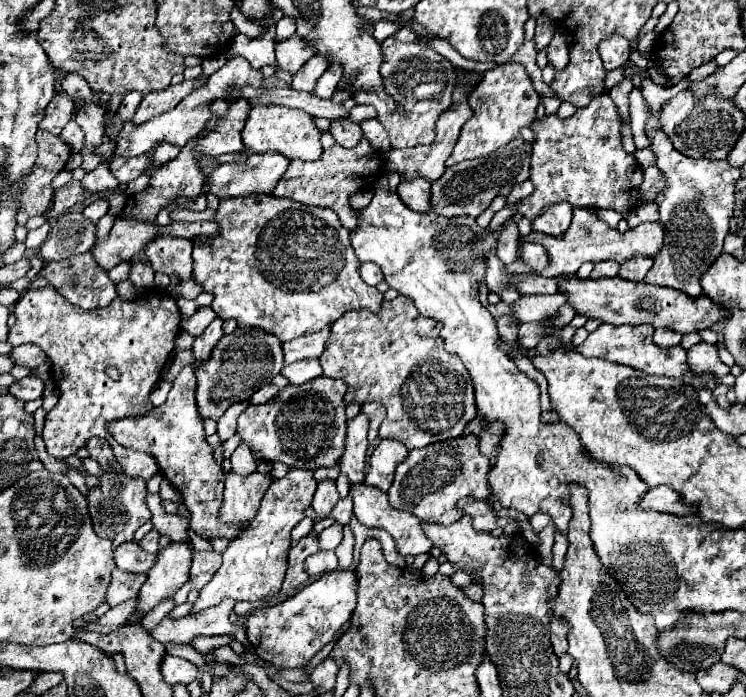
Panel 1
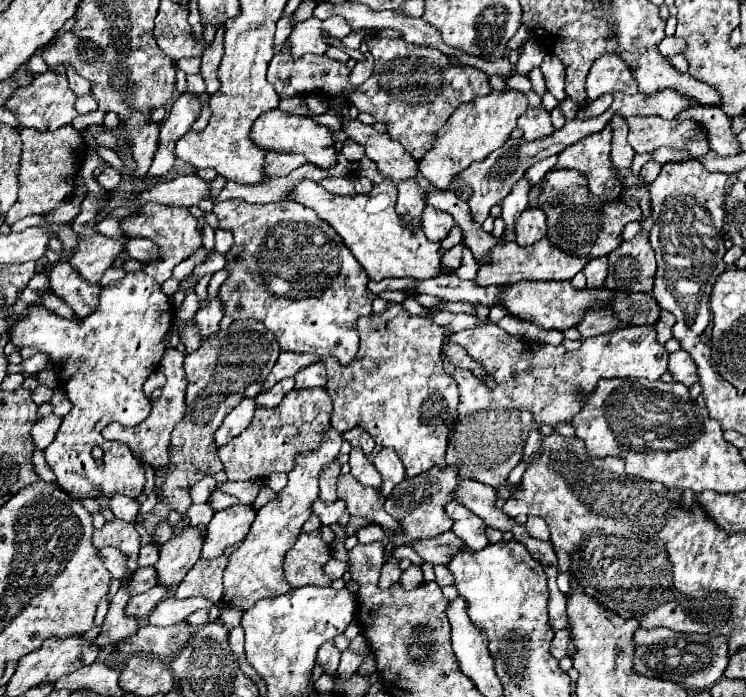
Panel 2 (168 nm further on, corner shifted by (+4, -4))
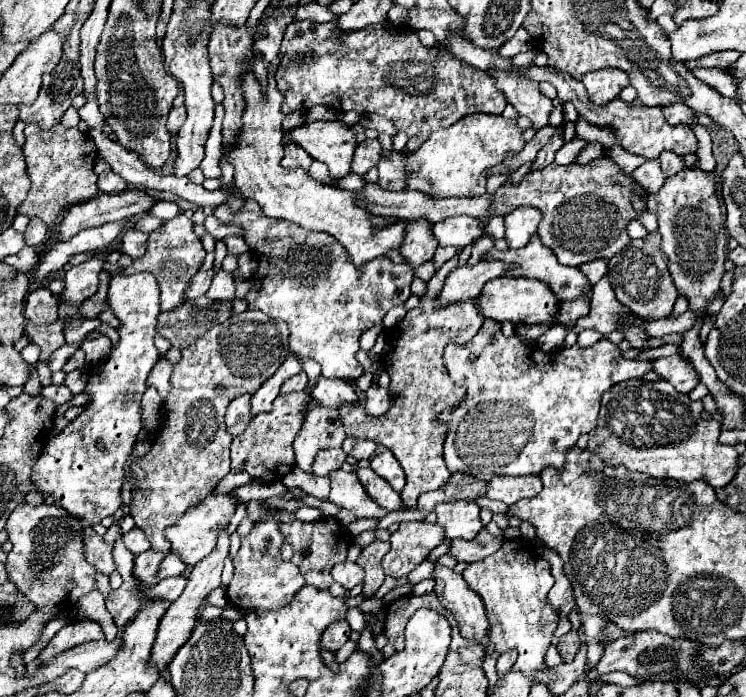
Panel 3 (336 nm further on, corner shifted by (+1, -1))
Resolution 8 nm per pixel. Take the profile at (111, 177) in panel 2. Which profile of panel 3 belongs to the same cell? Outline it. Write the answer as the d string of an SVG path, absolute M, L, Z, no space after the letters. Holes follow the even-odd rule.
M105 172L97 180L97 188L103 194L119 194L119 192L127 190L127 182L115 172Z

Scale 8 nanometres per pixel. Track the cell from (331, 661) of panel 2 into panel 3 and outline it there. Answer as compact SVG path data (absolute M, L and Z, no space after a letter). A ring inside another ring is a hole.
M337 620L337 622L329 624L327 630L323 632L321 644L325 650L335 652L337 648L341 648L349 640L349 634L351 634L351 626L347 624L347 620Z

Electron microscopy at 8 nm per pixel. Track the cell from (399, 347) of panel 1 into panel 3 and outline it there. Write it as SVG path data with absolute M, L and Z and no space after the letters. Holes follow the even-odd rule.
M457 256L451 258L449 262L445 262L435 275L427 282L427 294L421 298L421 304L407 312L407 316L389 330L387 334L387 346L383 350L383 366L385 366L385 372L391 376L391 388L389 388L389 394L391 394L391 408L387 414L379 416L379 418L369 418L365 414L365 394L357 390L359 394L359 406L341 406L339 408L339 414L341 414L341 420L343 420L343 426L345 426L345 432L349 438L357 438L357 440L373 440L375 444L383 446L383 448L389 448L395 458L399 460L401 468L405 470L405 476L407 476L407 484L405 488L401 490L401 498L405 502L407 508L417 508L417 498L419 494L423 492L429 492L429 490L435 490L435 488L441 488L451 472L447 472L447 466L443 462L443 442L445 442L445 424L439 422L439 414L443 410L449 410L453 406L459 404L459 400L463 400L465 396L465 388L463 386L457 386L447 368L445 368L445 360L443 360L443 350L449 342L453 344L467 344L467 340L471 340L481 324L483 324L483 316L479 314L475 302L461 302L461 304L455 304L455 306L449 306L449 308L439 308L435 310L435 296L439 292L439 288L443 287L443 280L449 276L449 272L457 268Z

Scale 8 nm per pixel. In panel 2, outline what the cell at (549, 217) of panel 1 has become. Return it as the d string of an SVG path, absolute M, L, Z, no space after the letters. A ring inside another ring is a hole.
M528 209L520 219L516 221L516 243L522 247L528 247L542 237L548 235L548 225L546 225L546 215L540 209Z

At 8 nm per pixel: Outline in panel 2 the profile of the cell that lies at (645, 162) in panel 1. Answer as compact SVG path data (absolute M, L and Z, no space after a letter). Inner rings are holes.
M648 161L648 163L642 167L640 175L642 175L642 179L644 179L646 183L650 183L650 181L654 181L654 179L658 177L660 169L662 169L662 165L660 165L660 163L656 163L656 161Z

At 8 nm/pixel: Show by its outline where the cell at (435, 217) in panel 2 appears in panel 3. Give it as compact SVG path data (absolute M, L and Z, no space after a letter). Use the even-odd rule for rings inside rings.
M451 216L449 220L435 224L433 232L441 246L455 246L459 250L487 234L485 228L471 216Z

